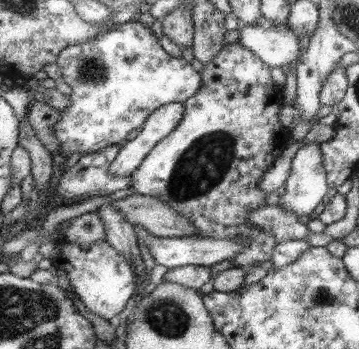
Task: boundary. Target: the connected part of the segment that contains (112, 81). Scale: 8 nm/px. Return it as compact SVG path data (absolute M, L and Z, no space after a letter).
M137 20L112 25L109 30L91 38L87 42L66 47L60 51L57 62L62 81L71 87L71 105L62 111L56 121L54 132L59 141L60 153L56 156L60 162L70 153L90 154L100 152L109 145L119 145L133 129L141 127L147 117L161 106L169 103L184 103L204 85L203 76L187 62L185 58L175 58L163 51L157 43L157 37L151 29Z

